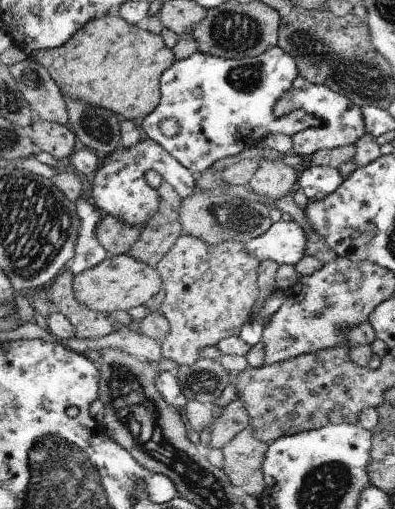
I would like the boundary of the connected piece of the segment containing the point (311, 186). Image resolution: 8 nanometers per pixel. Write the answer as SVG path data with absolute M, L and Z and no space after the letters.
M307 166L299 170L296 188L303 190L308 200L319 200L331 194L342 181L338 168Z

